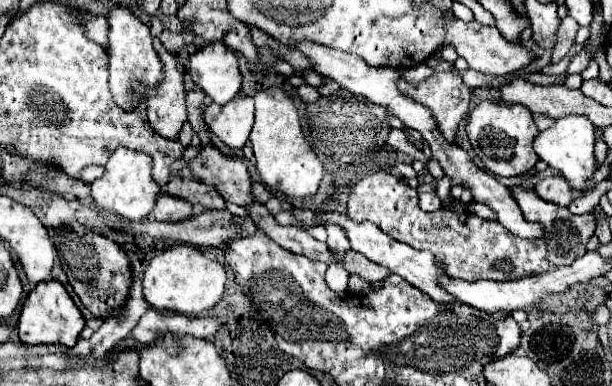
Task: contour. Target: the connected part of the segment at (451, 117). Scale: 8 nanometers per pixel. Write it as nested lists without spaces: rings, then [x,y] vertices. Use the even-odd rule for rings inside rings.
[[[453,68],[447,72],[435,72],[419,86],[411,86],[399,78],[399,88],[403,94],[427,106],[433,112],[443,136],[449,142],[455,140],[457,126],[463,116],[467,116],[473,96],[473,90],[463,84],[459,70]]]

